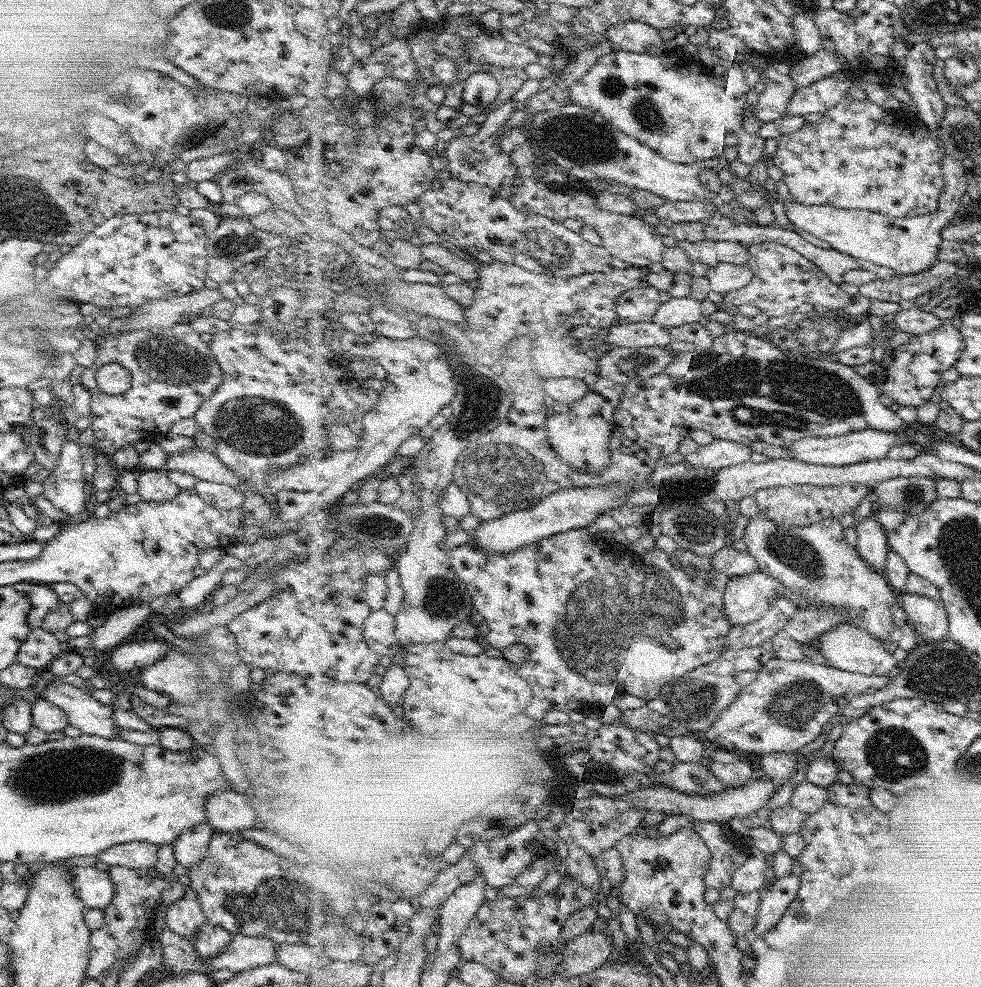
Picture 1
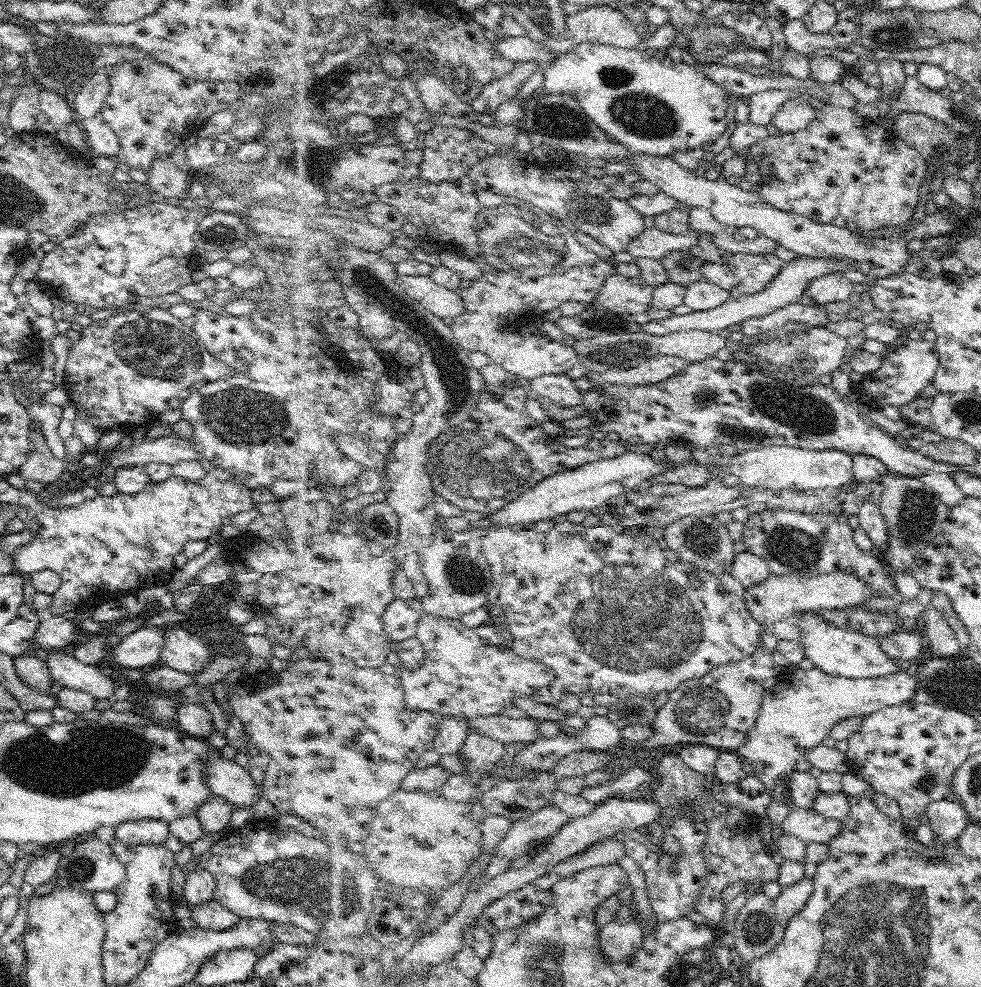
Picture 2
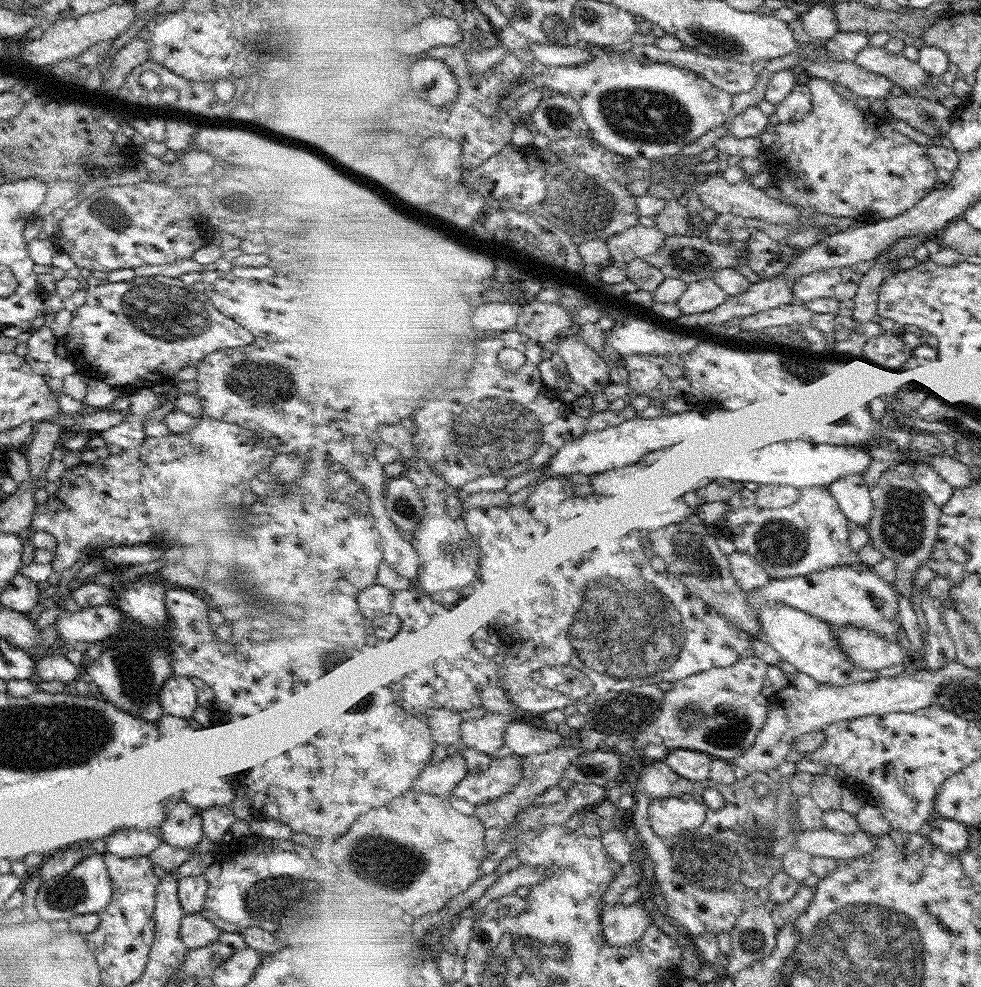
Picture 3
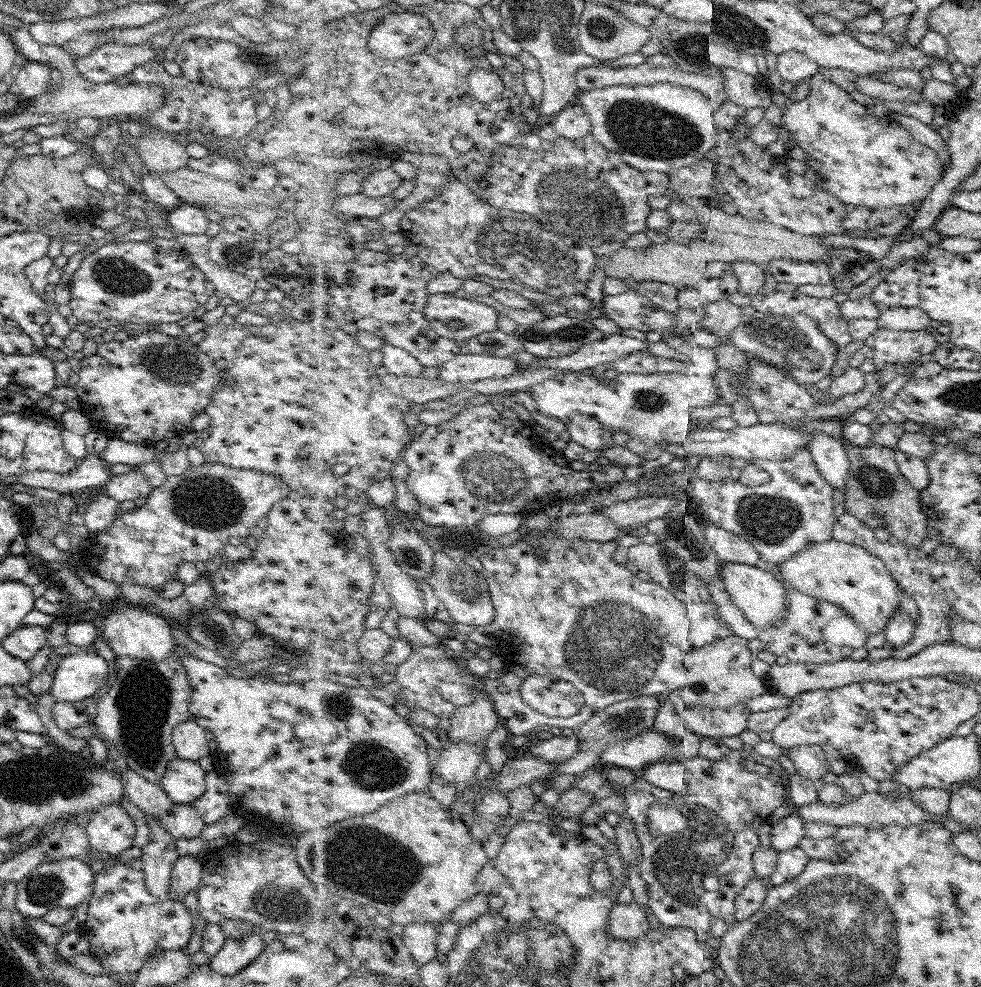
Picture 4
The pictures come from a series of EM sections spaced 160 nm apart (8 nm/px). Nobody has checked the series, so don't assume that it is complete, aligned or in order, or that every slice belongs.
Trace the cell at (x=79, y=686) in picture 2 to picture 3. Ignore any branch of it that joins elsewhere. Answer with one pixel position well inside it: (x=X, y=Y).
(x=13, y=627)

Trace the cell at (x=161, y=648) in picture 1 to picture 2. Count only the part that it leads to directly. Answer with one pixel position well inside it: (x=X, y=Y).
(x=141, y=648)

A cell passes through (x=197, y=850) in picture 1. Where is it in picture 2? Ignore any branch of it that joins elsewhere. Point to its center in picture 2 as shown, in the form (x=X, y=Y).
(x=213, y=816)

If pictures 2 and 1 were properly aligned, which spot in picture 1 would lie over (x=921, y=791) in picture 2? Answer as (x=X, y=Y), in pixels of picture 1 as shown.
(x=907, y=781)

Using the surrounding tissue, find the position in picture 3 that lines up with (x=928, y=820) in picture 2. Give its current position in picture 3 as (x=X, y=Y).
(x=928, y=838)

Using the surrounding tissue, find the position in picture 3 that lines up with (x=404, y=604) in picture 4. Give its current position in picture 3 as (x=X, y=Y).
(x=402, y=565)

